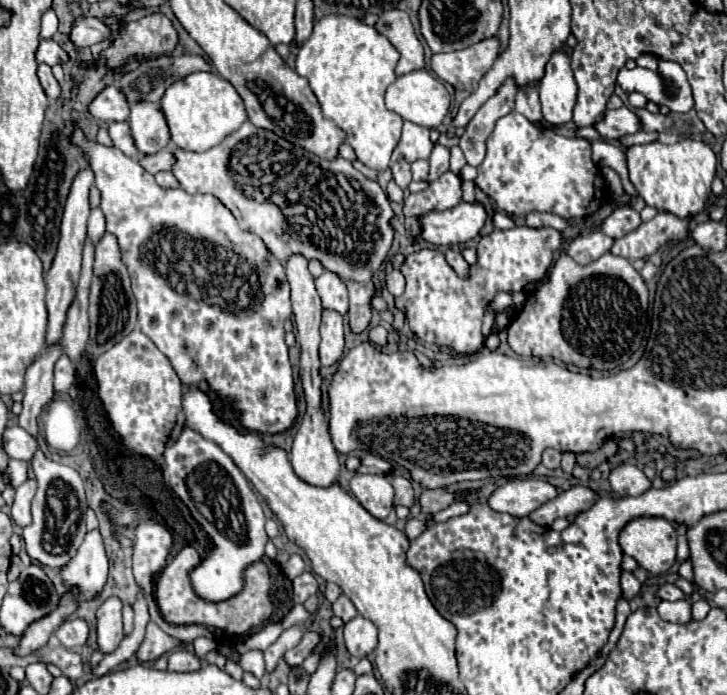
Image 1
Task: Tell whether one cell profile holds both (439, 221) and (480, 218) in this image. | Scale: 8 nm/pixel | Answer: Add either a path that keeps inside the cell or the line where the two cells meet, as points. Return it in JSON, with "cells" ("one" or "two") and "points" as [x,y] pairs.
{"cells":"one","points":[[478,223]]}

